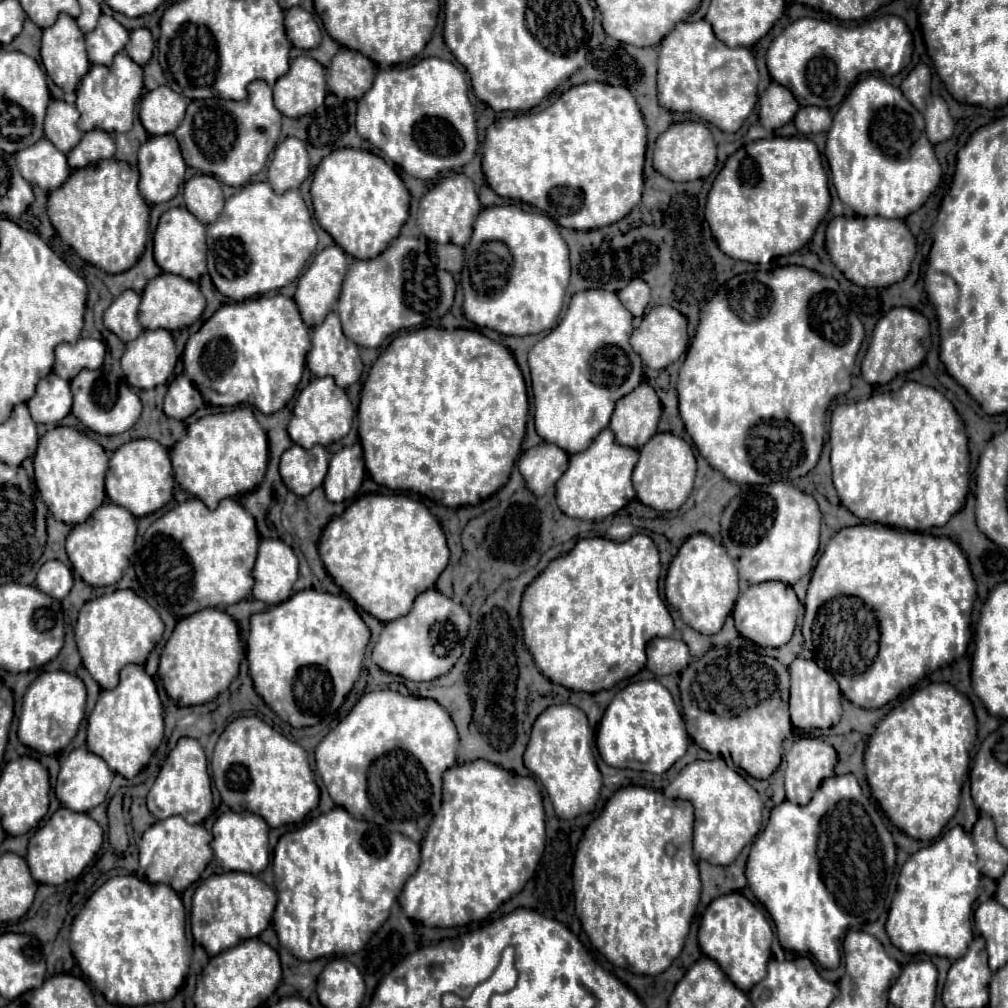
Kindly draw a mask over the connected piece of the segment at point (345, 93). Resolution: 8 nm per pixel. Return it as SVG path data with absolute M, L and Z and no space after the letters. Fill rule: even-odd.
M341 48L327 68L327 88L337 98L359 100L373 84L375 64L361 52Z

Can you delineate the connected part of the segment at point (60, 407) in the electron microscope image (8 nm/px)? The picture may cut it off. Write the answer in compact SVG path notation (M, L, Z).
M51 372L37 384L37 392L27 400L27 408L37 424L63 420L71 410L69 382Z

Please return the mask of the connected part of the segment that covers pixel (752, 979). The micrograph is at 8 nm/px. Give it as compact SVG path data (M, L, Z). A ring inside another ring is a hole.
M739 892L715 898L701 918L699 946L703 954L715 960L731 982L743 992L749 992L759 980L765 978L767 962L771 958L771 940L773 932L765 914Z

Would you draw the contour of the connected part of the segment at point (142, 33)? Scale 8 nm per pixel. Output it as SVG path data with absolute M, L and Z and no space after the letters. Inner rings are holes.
M139 28L131 32L131 40L125 46L125 52L129 54L129 58L133 62L137 62L139 66L147 64L151 54L153 54L153 36L147 28Z

